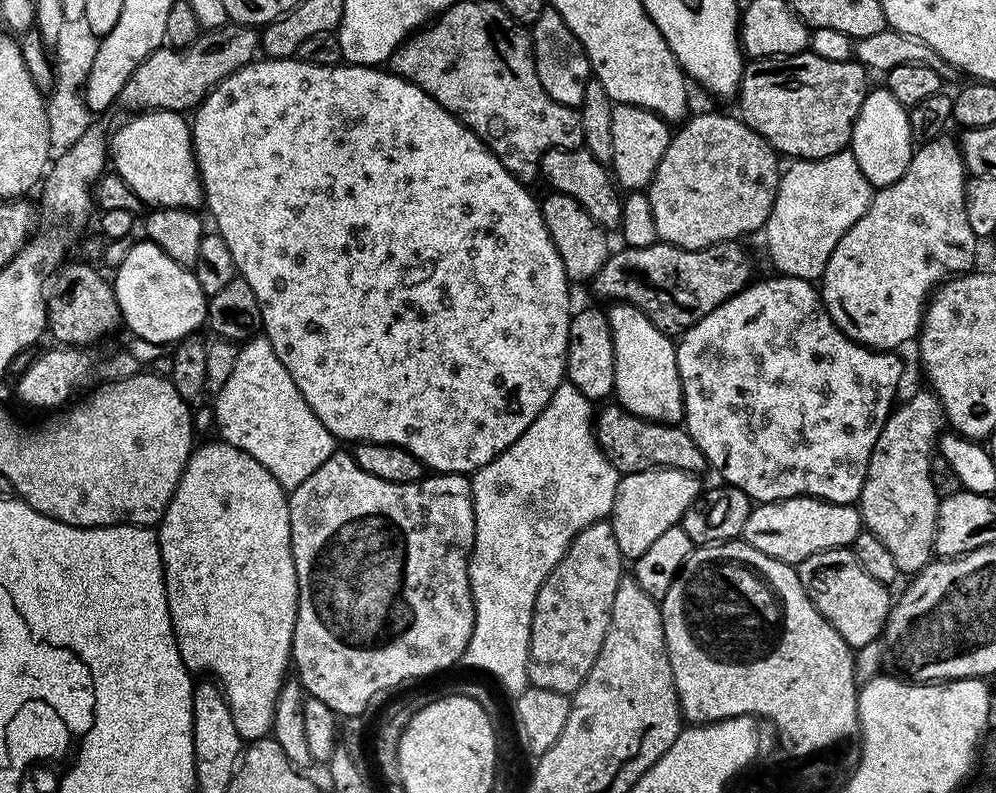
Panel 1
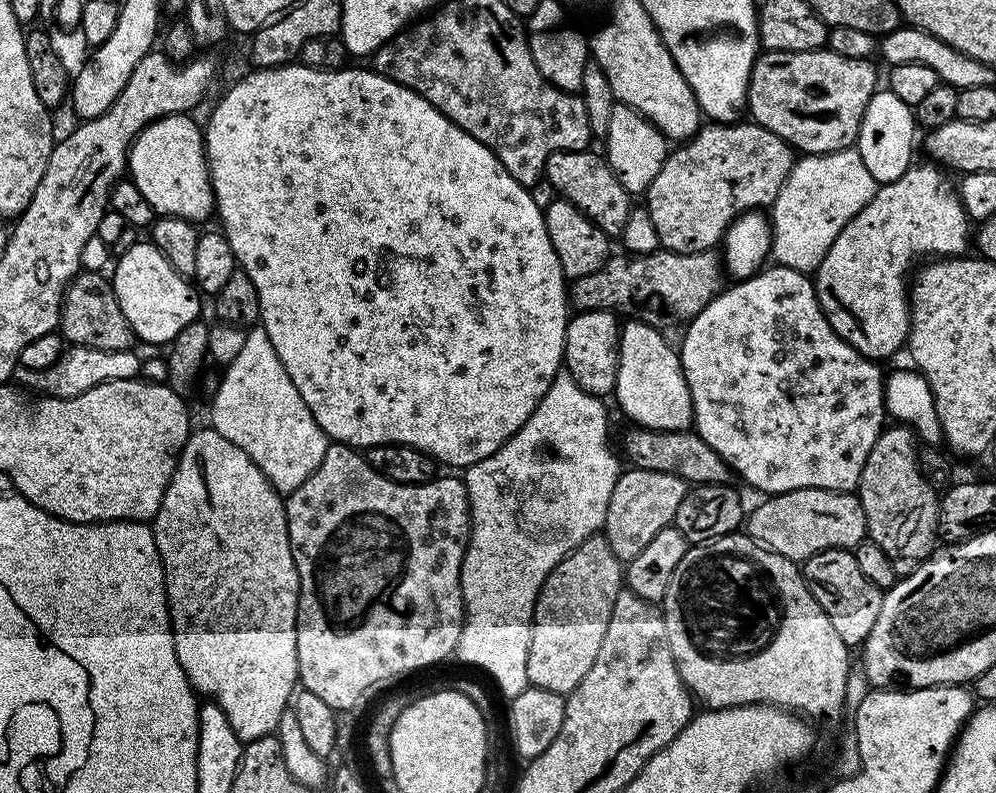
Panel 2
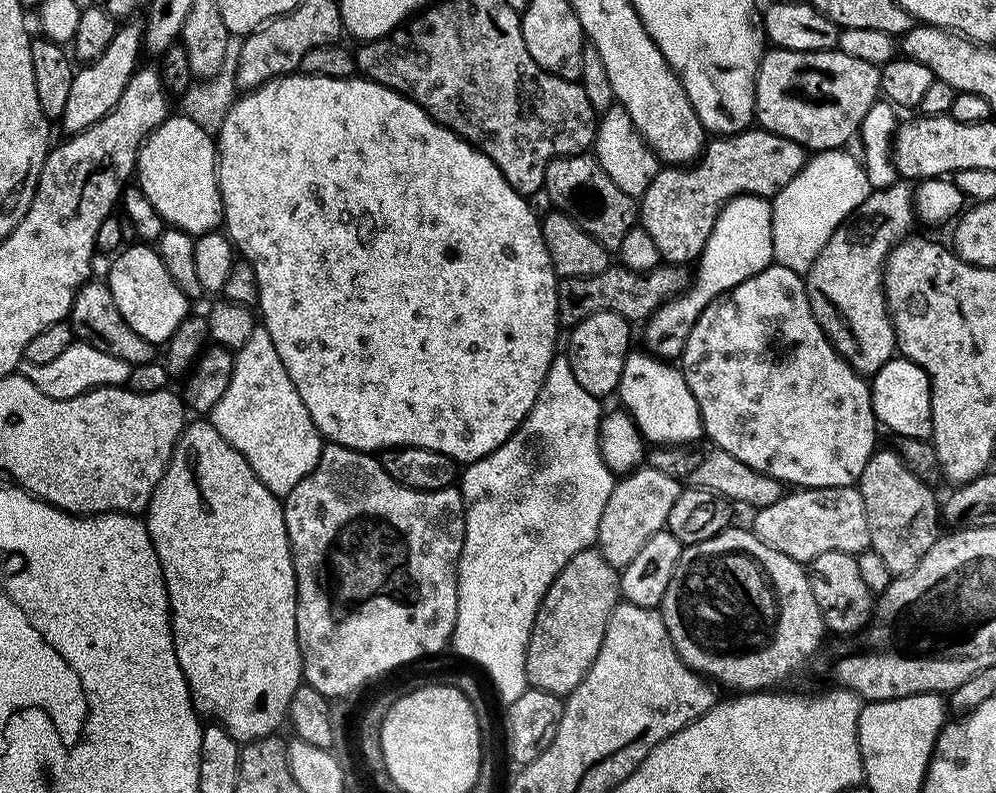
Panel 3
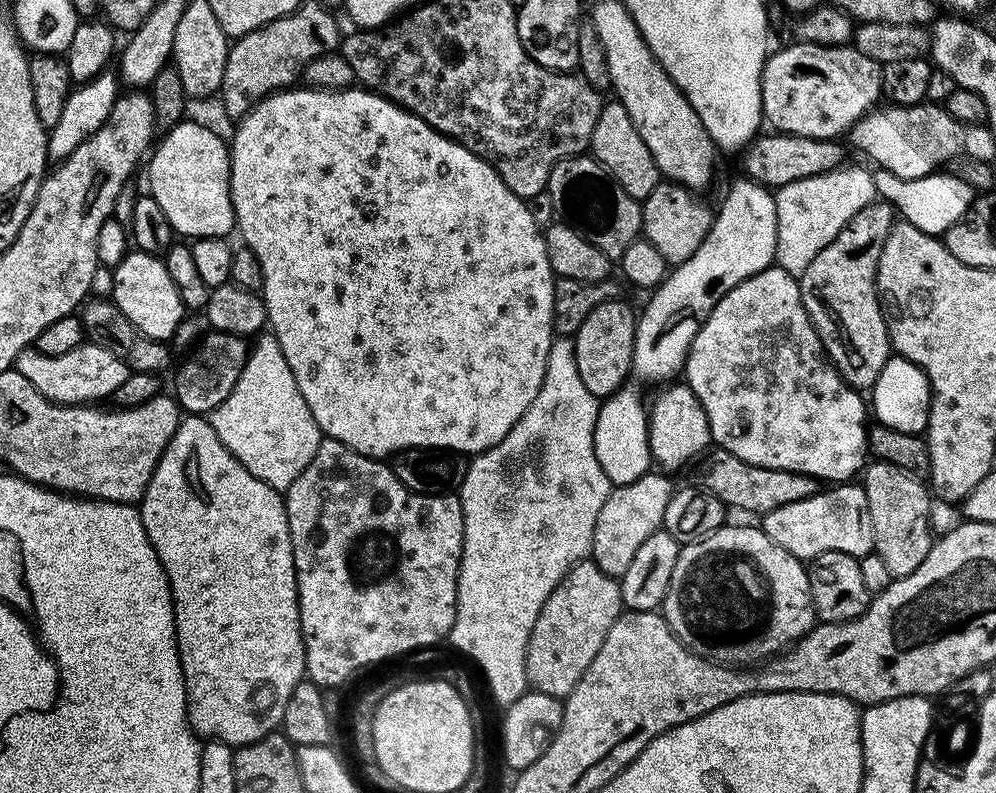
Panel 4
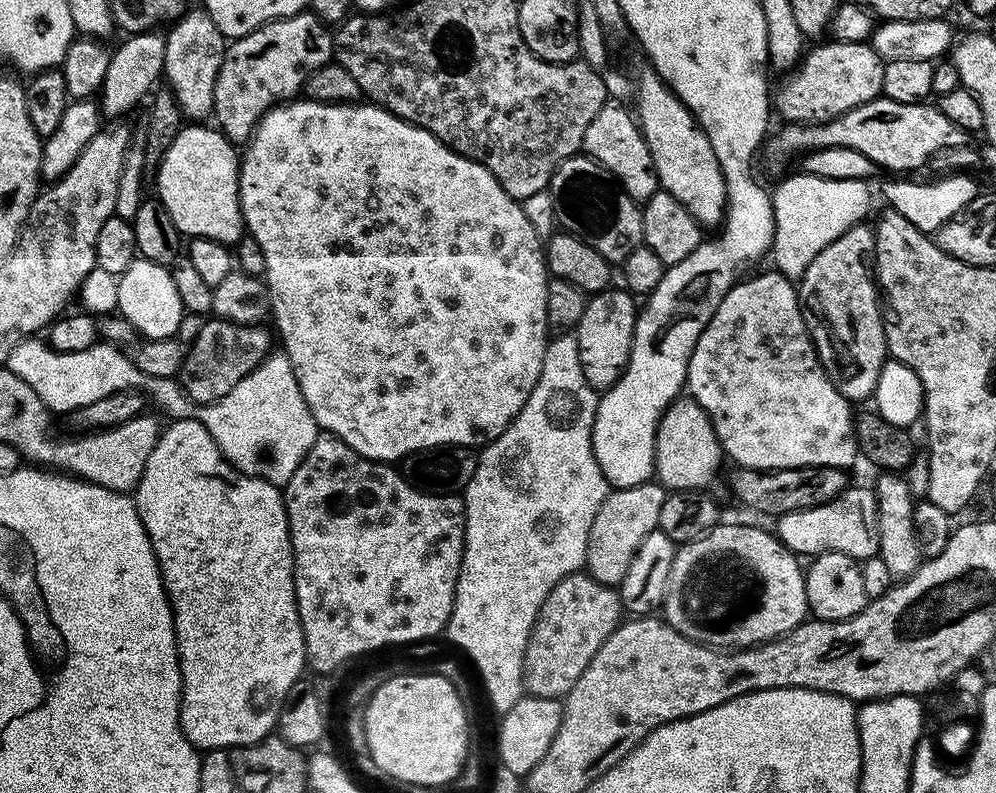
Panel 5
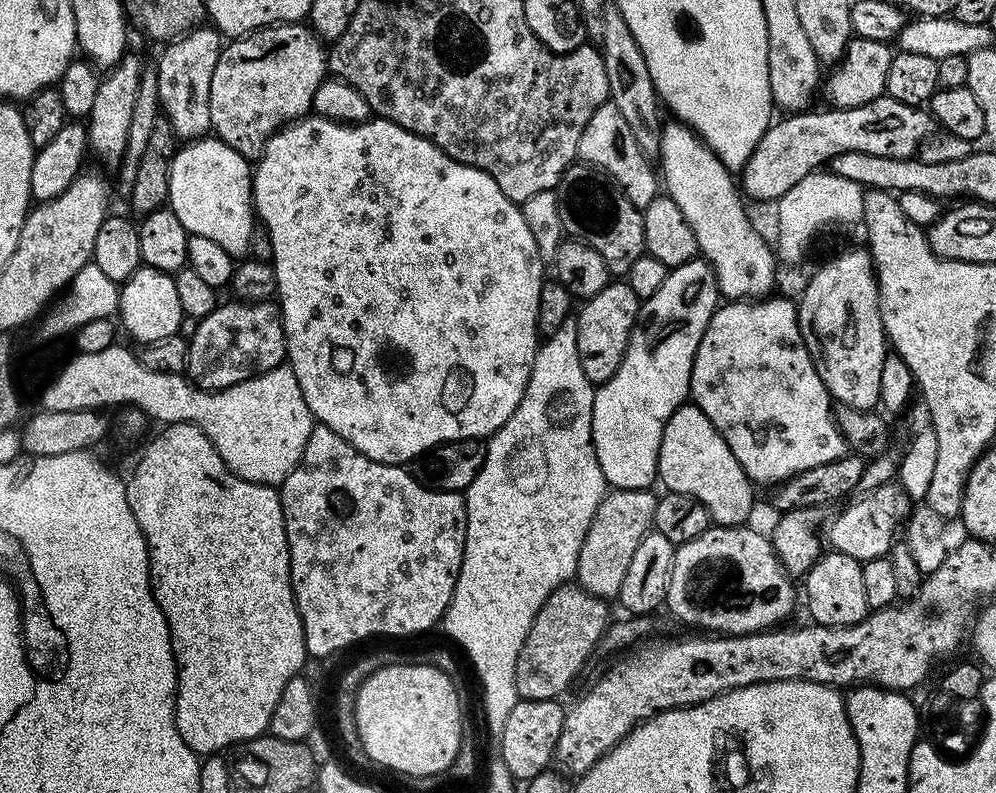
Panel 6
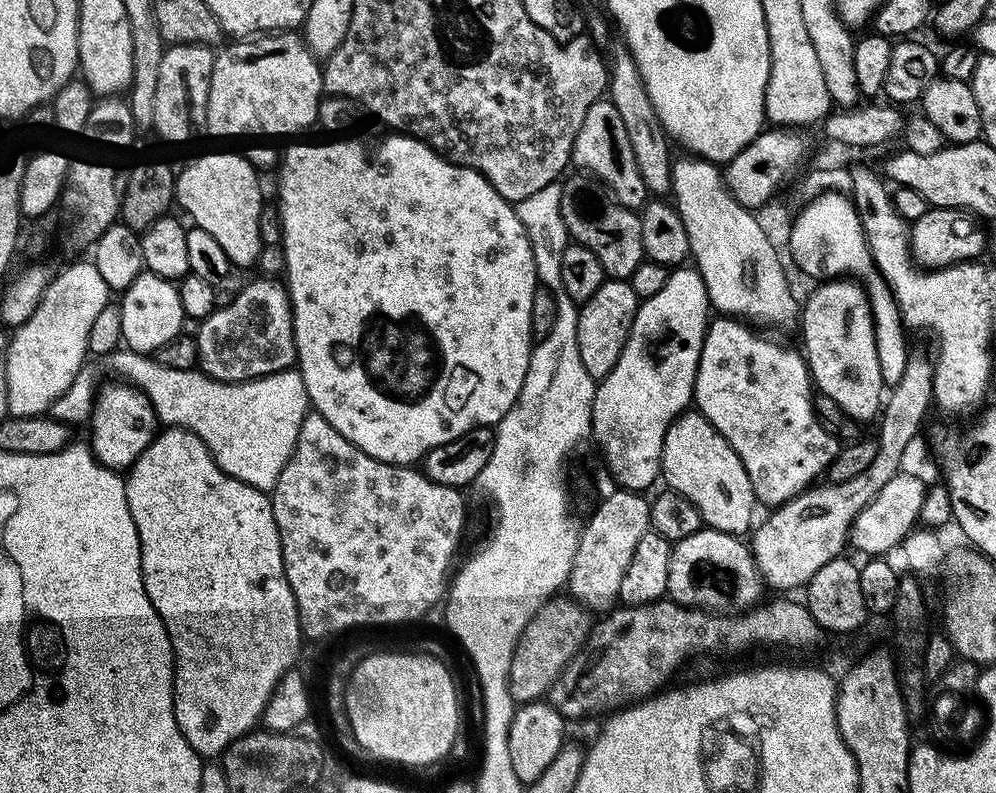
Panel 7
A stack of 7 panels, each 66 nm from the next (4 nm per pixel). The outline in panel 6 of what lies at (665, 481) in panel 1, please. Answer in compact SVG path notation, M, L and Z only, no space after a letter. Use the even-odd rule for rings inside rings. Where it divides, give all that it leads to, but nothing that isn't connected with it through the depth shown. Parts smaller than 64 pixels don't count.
M617 488L605 495L604 501L594 514L594 522L590 522L590 530L586 530L586 538L578 554L575 583L581 584L590 594L601 596L607 601L619 597L626 569L630 567L630 557L638 547L638 542L642 542L644 535L653 531L652 519L657 497L651 496L652 494L646 488Z

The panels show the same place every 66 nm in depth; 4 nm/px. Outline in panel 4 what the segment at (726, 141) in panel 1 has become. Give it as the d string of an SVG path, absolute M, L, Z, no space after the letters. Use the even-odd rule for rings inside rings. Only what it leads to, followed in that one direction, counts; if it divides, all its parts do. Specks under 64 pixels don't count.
M771 134L772 136L757 135L756 139L748 145L744 156L744 168L749 177L757 184L778 190L790 182L805 180L823 172L829 172L841 167L845 163L844 148L839 139L815 140L801 136L787 134ZM662 182L654 190L654 194L650 194L650 198L642 201L643 239L649 240L670 266L686 263L694 250L702 246L712 225L713 209L708 209L696 196L699 195L683 184Z

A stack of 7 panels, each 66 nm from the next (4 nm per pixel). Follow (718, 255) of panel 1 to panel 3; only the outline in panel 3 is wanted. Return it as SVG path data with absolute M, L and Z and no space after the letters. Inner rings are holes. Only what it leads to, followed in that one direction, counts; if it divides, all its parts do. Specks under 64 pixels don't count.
M661 263L659 268L653 272L635 272L623 266L610 266L602 270L602 274L593 276L583 276L582 278L563 277L557 283L556 293L558 294L558 314L557 321L566 326L565 329L575 328L582 318L590 318L590 314L595 312L613 312L622 314L629 322L647 321L649 316L653 316L666 301L673 296L679 296L690 283L683 267L675 264Z

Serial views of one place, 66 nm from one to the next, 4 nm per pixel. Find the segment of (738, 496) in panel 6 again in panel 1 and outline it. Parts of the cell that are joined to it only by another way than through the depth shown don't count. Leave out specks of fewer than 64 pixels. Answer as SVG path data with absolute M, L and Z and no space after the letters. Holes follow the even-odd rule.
M619 302L606 315L614 338L615 399L630 414L656 424L679 425L684 418L684 391L676 365L676 344L667 332L658 330L642 310Z

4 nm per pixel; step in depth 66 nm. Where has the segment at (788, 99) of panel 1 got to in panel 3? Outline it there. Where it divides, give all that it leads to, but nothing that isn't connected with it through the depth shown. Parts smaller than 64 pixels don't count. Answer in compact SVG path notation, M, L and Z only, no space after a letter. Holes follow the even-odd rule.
M769 47L761 55L759 64L756 65L756 111L754 120L759 127L766 132L773 132L782 138L790 138L798 142L805 150L815 150L816 152L826 152L829 150L840 150L845 147L848 139L855 137L860 130L860 124L866 118L866 114L877 103L880 91L880 68L870 62L862 62L862 58L850 58L850 54L842 54L838 50L826 52L795 52L794 50L782 50L781 48Z

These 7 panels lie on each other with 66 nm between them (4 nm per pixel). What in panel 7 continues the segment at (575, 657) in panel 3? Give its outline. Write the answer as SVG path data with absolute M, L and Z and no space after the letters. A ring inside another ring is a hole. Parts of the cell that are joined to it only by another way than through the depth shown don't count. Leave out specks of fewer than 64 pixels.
M568 594L553 596L538 609L534 618L530 618L516 643L508 675L508 689L517 705L531 704L547 697L562 670L567 668L568 663L580 653L580 647L588 641L594 627L591 618L589 609Z

